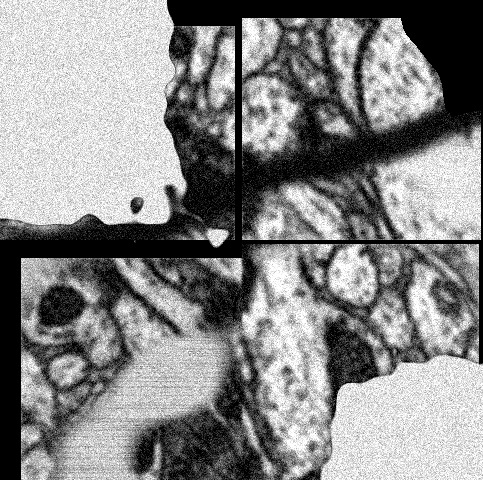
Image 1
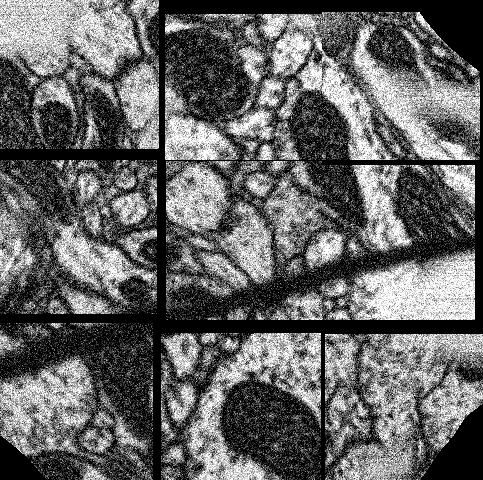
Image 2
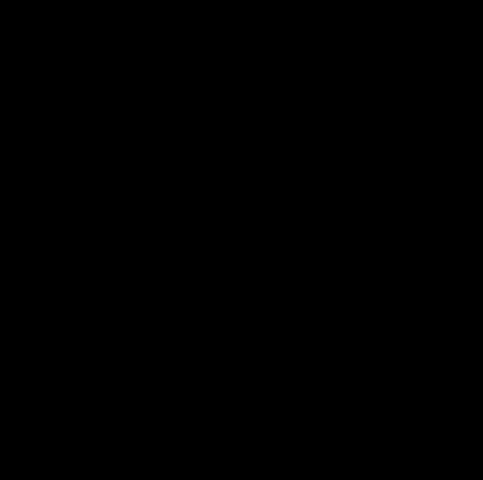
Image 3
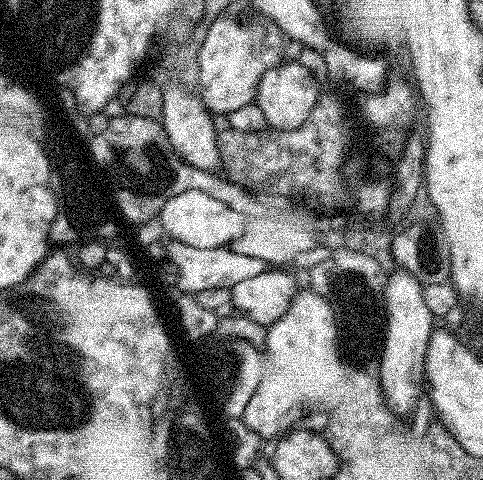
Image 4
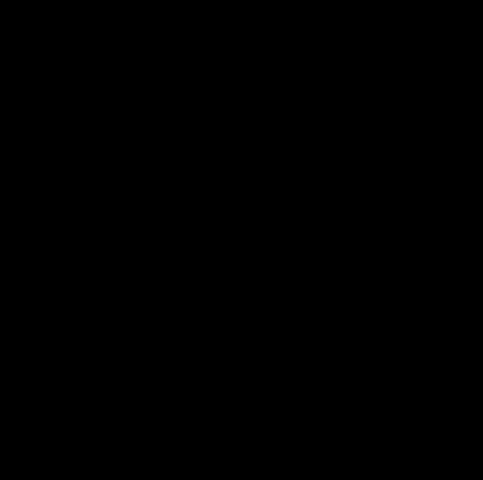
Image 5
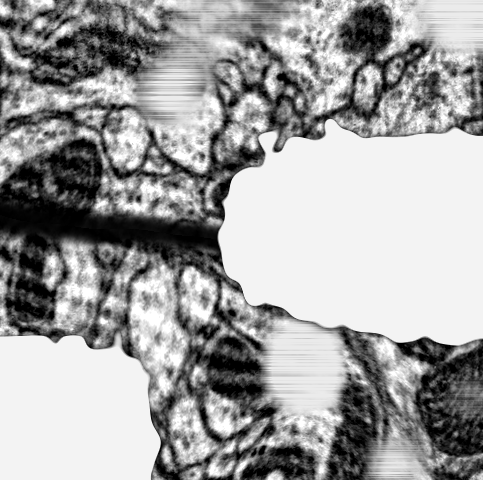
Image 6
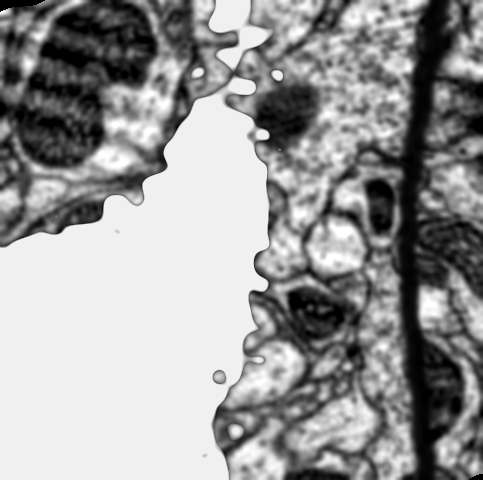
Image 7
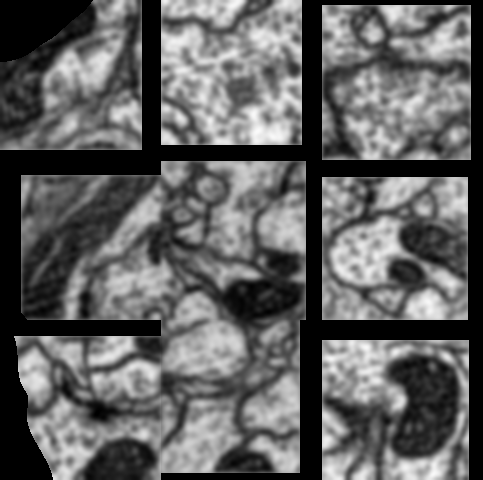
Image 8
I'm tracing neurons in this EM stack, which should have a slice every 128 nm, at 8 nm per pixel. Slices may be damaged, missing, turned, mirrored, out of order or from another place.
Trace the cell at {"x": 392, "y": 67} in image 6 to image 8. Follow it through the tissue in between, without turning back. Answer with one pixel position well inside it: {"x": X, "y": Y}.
{"x": 373, "y": 32}

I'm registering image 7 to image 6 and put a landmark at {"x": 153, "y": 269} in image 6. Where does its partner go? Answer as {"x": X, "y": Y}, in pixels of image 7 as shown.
{"x": 280, "y": 370}

